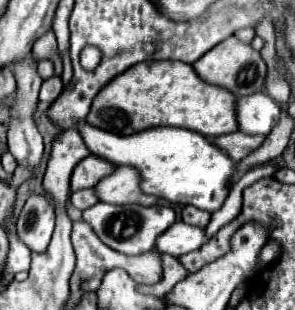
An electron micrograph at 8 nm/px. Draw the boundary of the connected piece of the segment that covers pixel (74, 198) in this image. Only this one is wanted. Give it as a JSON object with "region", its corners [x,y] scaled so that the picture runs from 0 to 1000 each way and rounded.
{"region":[[[278,610],[278,616],[258,616],[258,623],[237,629],[237,655],[244,655],[258,674],[285,681],[285,674],[312,668],[319,655],[332,655],[332,635],[319,629],[319,610]]]}

